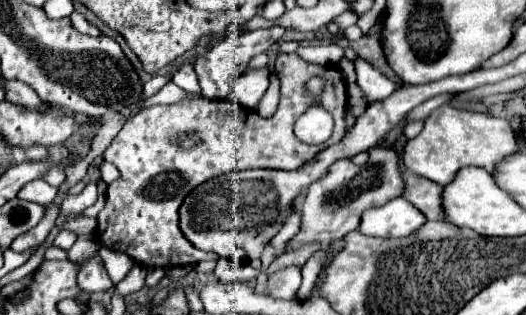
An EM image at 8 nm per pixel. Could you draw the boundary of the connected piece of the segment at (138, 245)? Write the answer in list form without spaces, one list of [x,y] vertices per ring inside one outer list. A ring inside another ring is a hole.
[[[280,53],[276,59],[276,75],[280,77],[280,103],[278,103],[278,111],[272,119],[260,119],[254,111],[240,107],[230,95],[226,97],[226,100],[229,101],[210,101],[224,99],[208,99],[206,95],[202,95],[202,91],[198,96],[203,97],[194,99],[190,103],[152,105],[152,107],[140,111],[136,117],[128,119],[124,123],[122,131],[114,137],[110,147],[104,151],[104,161],[116,165],[120,171],[120,177],[108,185],[106,207],[96,217],[96,221],[98,221],[96,235],[98,235],[100,243],[112,251],[130,255],[138,265],[148,267],[148,269],[156,269],[156,267],[172,269],[172,267],[182,267],[182,265],[196,265],[198,261],[206,261],[206,259],[218,259],[216,253],[196,249],[182,235],[182,231],[178,231],[178,207],[180,207],[182,199],[188,195],[188,191],[192,191],[196,185],[204,183],[206,179],[212,179],[216,175],[230,173],[230,171],[244,171],[244,169],[256,169],[256,167],[260,167],[260,169],[264,169],[264,167],[268,167],[268,169],[296,169],[302,163],[306,163],[308,159],[312,159],[318,151],[338,143],[344,137],[346,83],[344,83],[342,73],[338,71],[338,67],[306,63],[296,53]],[[310,75],[320,75],[326,79],[324,93],[322,93],[320,101],[326,107],[326,111],[330,111],[334,117],[332,137],[328,141],[324,141],[322,145],[314,145],[314,147],[300,143],[292,133],[294,121],[298,119],[298,115],[302,115],[302,111],[310,103],[306,91],[302,89],[304,83],[310,79]],[[186,133],[196,135],[198,145],[184,149],[178,141],[178,135],[186,135]]]

